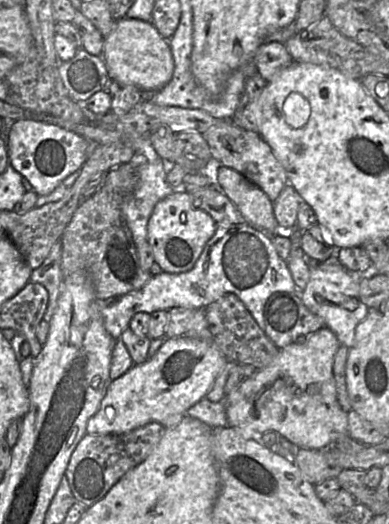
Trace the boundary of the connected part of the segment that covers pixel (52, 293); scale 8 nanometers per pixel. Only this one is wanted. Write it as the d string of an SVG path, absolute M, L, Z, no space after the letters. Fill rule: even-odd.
M59 240L53 245L50 254L44 260L42 265L32 270L30 276L30 282L43 285L49 296L46 311L36 332L38 342L41 346L43 346L47 340L50 321L57 306L64 279L61 269L61 259L62 244Z

